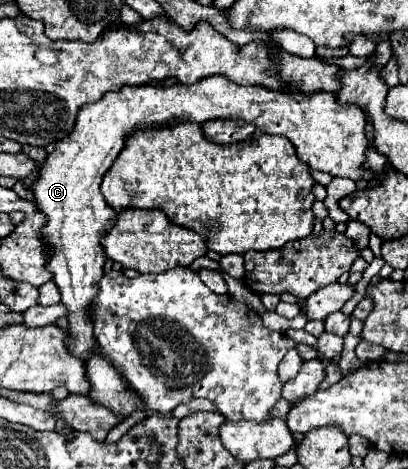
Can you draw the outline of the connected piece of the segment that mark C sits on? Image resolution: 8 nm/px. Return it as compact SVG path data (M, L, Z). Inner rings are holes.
M210 75L200 79L194 85L182 85L176 83L172 87L160 87L160 85L142 85L142 87L122 87L120 91L114 93L106 93L102 99L98 99L96 103L88 103L82 105L82 109L78 109L76 115L76 123L72 127L70 133L66 133L62 139L58 139L54 143L54 151L46 155L46 159L40 163L38 169L38 179L30 185L32 197L36 207L46 215L46 225L42 227L42 235L40 239L46 245L46 269L54 275L54 283L60 289L60 303L68 309L66 317L68 317L68 351L74 357L84 359L86 365L86 379L90 383L90 391L88 391L88 399L96 405L102 405L106 409L110 409L112 413L116 413L118 417L128 419L136 409L142 407L142 397L132 389L132 385L128 385L128 381L124 379L124 375L100 353L100 347L96 345L94 333L92 333L92 301L96 297L96 293L100 291L98 281L104 275L104 249L100 245L100 239L104 237L104 233L108 233L108 229L112 227L112 223L116 221L116 211L104 201L102 193L100 193L100 183L104 173L110 169L110 165L114 163L114 159L120 155L120 151L126 147L126 137L130 137L130 133L142 131L142 129L156 129L156 127L172 127L176 123L206 123L212 119L242 119L250 125L256 125L258 131L266 133L266 135L284 135L292 141L292 145L298 151L300 161L304 161L310 169L316 171L324 171L330 173L332 177L348 177L348 179L370 179L372 173L362 171L362 163L364 163L364 151L368 147L368 139L364 135L364 125L366 125L366 115L362 113L362 109L358 105L342 105L336 101L334 93L286 93L286 91L272 91L260 85L238 85L234 81L230 81L224 75Z

